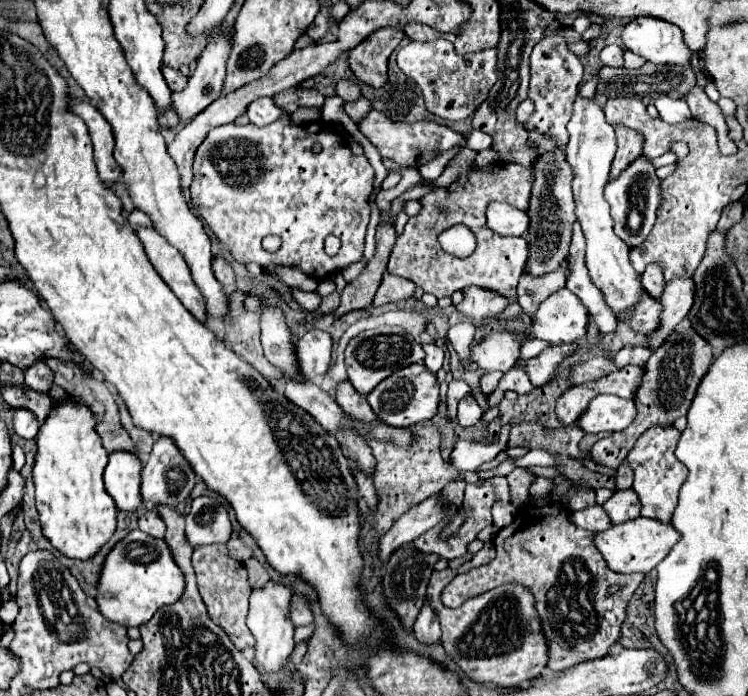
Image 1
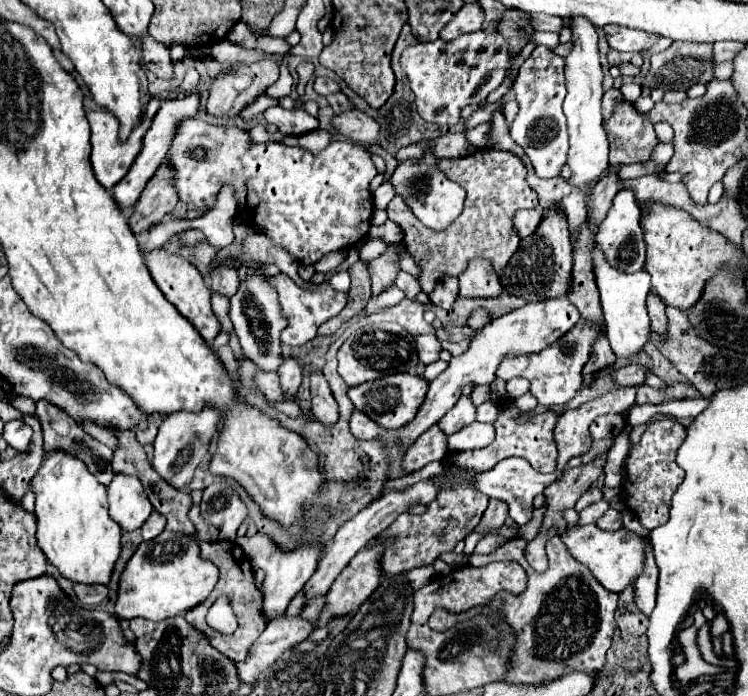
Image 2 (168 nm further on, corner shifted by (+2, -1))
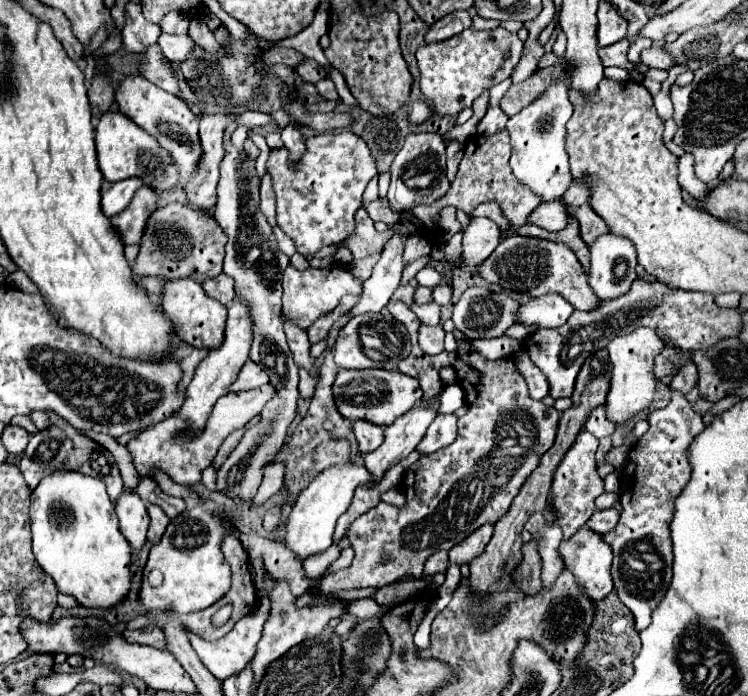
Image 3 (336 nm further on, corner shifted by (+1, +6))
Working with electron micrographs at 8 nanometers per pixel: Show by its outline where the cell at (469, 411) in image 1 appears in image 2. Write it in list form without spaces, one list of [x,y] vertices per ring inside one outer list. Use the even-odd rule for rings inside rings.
[[[469,384],[462,390],[459,403],[439,421],[439,429],[449,437],[461,431],[465,425],[475,421],[475,405],[471,403],[470,393],[474,384]]]

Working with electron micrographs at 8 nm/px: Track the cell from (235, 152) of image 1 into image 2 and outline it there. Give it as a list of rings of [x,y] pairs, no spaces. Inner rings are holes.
[[[187,119],[187,123],[179,123],[179,131],[175,131],[175,139],[171,139],[171,151],[167,151],[165,161],[175,171],[173,177],[179,201],[207,211],[213,207],[221,187],[225,183],[233,185],[239,203],[237,215],[263,231],[271,241],[283,245],[301,265],[315,265],[327,253],[347,251],[369,233],[373,215],[369,183],[377,175],[377,169],[371,161],[371,153],[361,143],[333,139],[315,155],[303,147],[289,147],[275,141],[251,145],[249,133],[239,127],[215,127],[201,119]]]

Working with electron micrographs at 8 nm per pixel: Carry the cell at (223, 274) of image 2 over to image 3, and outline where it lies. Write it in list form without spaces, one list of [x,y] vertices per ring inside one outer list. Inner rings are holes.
[[[224,272],[212,280],[204,280],[202,282],[202,288],[208,292],[208,296],[214,296],[216,300],[222,300],[226,306],[232,302],[234,298],[234,280],[230,276],[226,276]]]

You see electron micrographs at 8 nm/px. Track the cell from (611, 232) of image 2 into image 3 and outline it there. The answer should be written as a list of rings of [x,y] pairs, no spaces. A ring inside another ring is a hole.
[[[606,232],[592,242],[590,264],[590,286],[600,300],[622,296],[636,280],[636,248],[628,238],[614,232]],[[618,266],[624,266],[624,274],[616,272]]]

